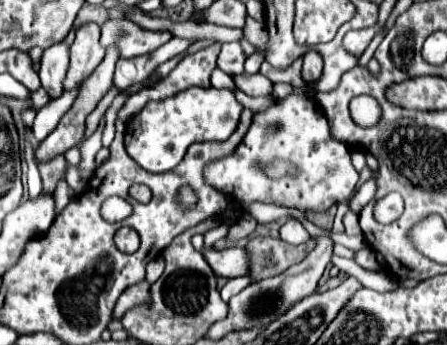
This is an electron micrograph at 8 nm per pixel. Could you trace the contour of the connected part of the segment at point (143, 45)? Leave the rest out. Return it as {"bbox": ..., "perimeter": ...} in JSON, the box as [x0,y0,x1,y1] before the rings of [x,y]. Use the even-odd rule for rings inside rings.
{"bbox":[100,16,172,58],"perimeter":[[[110,16],[102,24],[100,42],[104,46],[118,44],[120,52],[122,52],[122,58],[133,58],[153,52],[170,38],[172,38],[172,34],[168,30],[160,30],[160,32],[142,30],[126,18],[112,18]]]}

